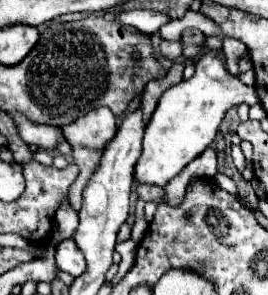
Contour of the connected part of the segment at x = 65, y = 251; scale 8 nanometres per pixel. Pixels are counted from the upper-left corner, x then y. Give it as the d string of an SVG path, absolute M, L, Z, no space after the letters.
M72 239L58 245L56 263L62 271L70 273L72 277L80 277L80 273L86 273L86 259L82 257L82 251L78 251Z

